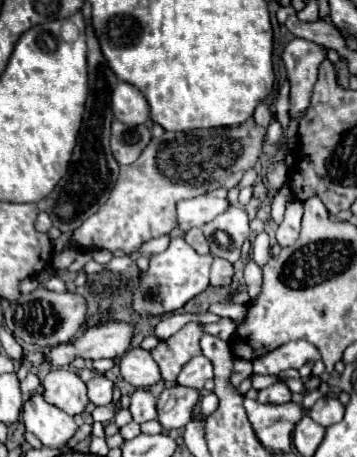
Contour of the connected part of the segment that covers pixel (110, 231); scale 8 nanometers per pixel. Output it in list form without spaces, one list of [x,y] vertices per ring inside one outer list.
[[[248,118],[238,128],[166,132],[160,138],[152,138],[134,164],[120,166],[120,176],[110,198],[72,232],[70,246],[74,250],[122,250],[124,254],[134,254],[144,242],[170,234],[178,224],[178,200],[226,186],[228,176],[232,178],[232,188],[238,186],[244,172],[256,164],[262,152],[264,134],[266,130],[258,126],[254,118]]]

